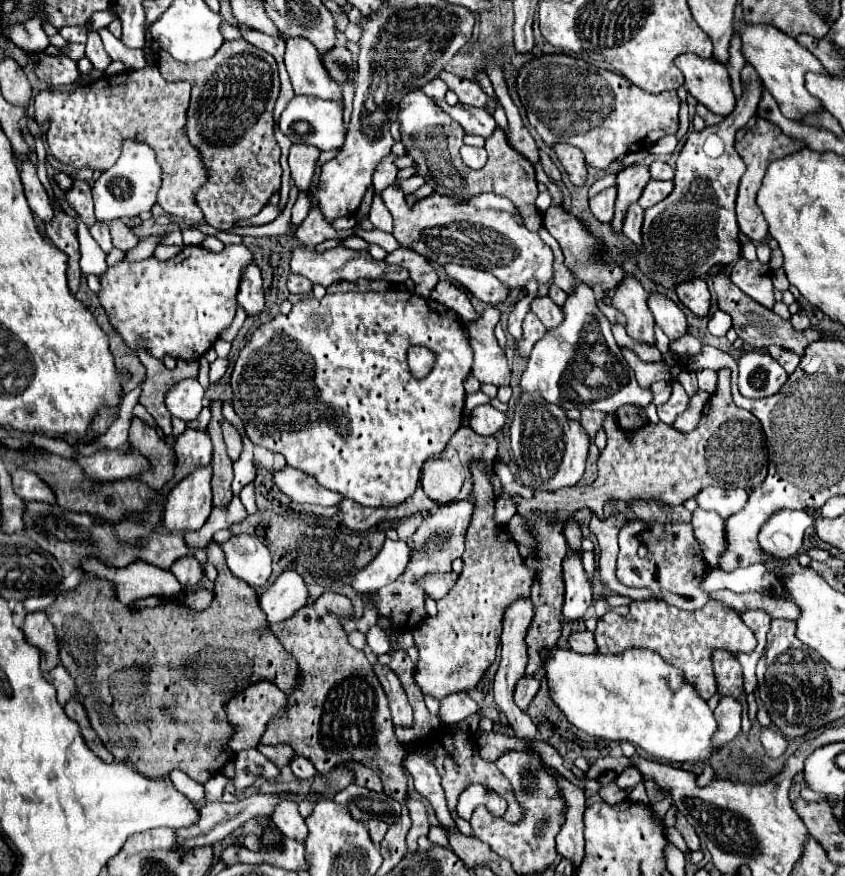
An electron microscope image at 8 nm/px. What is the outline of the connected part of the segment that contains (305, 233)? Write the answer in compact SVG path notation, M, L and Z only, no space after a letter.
M316 200L312 202L306 220L296 230L296 240L300 244L304 244L304 246L316 246L316 244L320 244L320 242L324 242L328 238L346 238L354 235L352 229L336 230L336 228L332 228L330 222L320 212L320 206L318 206Z

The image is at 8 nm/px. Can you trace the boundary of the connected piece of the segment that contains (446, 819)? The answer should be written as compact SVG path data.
M416 752L416 754L410 754L410 756L408 756L406 768L408 768L408 774L410 774L412 780L414 780L416 790L432 804L438 822L446 828L446 832L450 832L450 834L456 832L458 828L456 828L456 824L454 824L452 814L450 814L448 808L446 808L444 790L442 790L440 776L438 776L434 764L432 764L426 756L422 756L420 752Z

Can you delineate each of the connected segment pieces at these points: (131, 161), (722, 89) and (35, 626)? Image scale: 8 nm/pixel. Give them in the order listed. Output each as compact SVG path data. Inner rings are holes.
M124 140L120 158L110 170L102 172L102 176L96 180L92 188L96 220L118 220L122 216L138 216L140 212L148 212L156 202L160 184L162 170L154 150L150 150L150 146L144 142Z
M682 54L676 66L686 78L686 90L704 104L710 112L728 116L734 110L736 98L730 88L728 70L712 58L698 58L696 54Z
M30 612L24 620L26 640L40 650L40 670L50 672L58 664L58 640L54 626L44 612Z

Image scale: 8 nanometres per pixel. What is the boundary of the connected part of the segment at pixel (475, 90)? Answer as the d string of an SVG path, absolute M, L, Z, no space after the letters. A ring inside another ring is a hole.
M446 70L440 72L440 78L446 82L446 86L458 96L458 100L462 104L468 104L468 106L476 106L476 108L486 108L488 106L488 96L484 94L484 90L476 84L476 82L470 82L470 80L464 80L464 78L458 78Z

